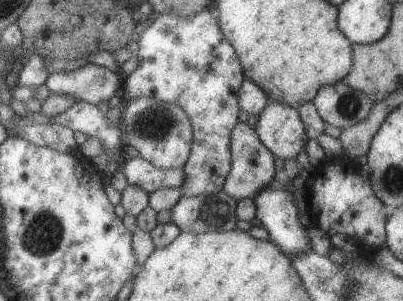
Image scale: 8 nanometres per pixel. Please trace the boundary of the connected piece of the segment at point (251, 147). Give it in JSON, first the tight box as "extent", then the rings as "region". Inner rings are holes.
{"extent":[222,122,274,201],"region":[[[239,122],[231,132],[231,169],[225,180],[222,191],[237,201],[253,198],[258,191],[262,190],[274,179],[274,154],[262,144],[257,132],[247,123]]]}

